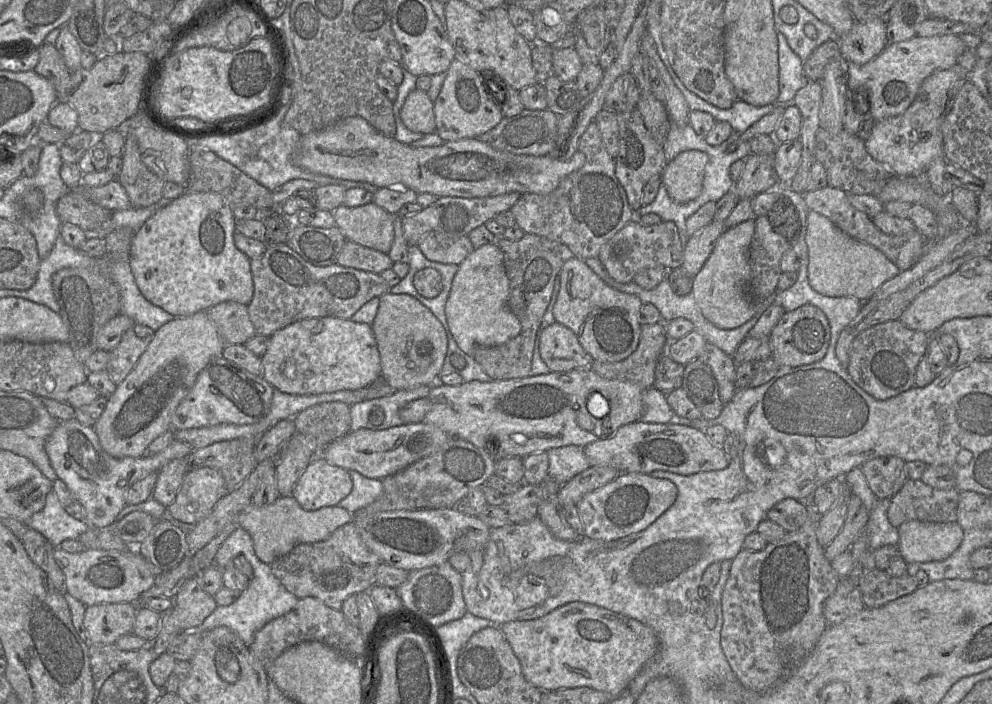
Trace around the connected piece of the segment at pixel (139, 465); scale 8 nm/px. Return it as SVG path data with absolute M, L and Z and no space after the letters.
M76 418L58 422L46 440L45 449L58 479L67 485L74 498L84 507L86 512L85 522L90 528L108 527L116 520L116 516L126 505L128 489L136 481L150 473L157 473L163 466L174 459L188 458L194 451L188 443L173 439L164 450L152 456L114 458L103 450L93 427L82 425Z

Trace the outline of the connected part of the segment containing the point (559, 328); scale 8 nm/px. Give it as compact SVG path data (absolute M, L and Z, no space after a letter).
M553 321L539 334L539 352L551 372L589 367L589 357L568 327Z

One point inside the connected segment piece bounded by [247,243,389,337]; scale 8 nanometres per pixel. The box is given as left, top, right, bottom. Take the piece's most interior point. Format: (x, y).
(287, 289)

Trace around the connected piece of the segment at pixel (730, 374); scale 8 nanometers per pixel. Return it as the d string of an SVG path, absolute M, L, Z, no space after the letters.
M707 343L698 357L712 370L718 386L721 401L724 404L732 400L736 393L737 364L732 356L711 343Z

